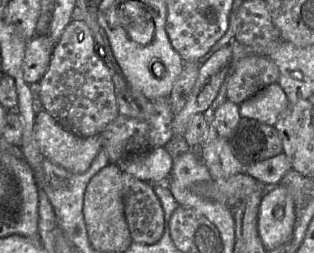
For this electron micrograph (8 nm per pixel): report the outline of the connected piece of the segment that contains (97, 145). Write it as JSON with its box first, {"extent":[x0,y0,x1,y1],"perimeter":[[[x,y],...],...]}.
{"extent":[34,109,103,174],"perimeter":[[[45,109],[35,114],[34,134],[45,159],[74,174],[84,173],[103,148],[100,134],[77,136],[61,126]]]}

